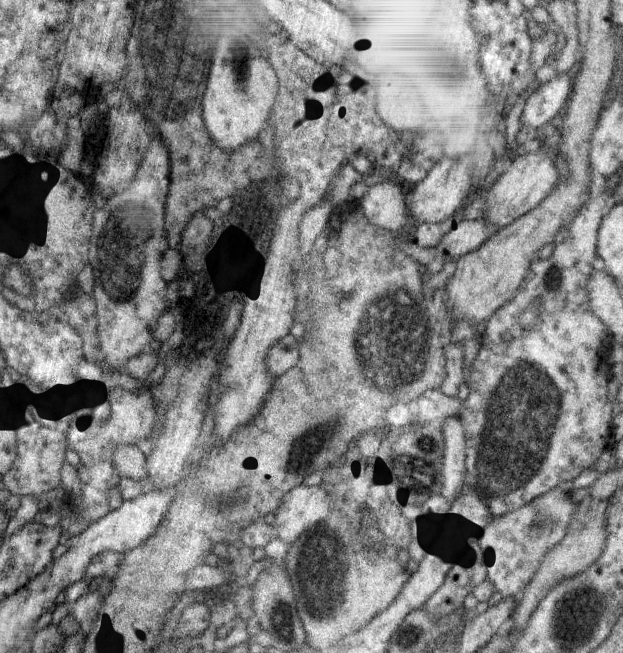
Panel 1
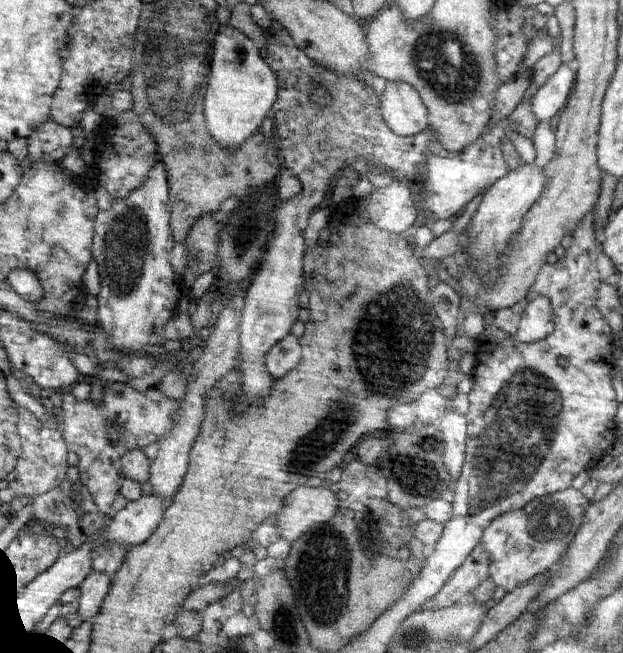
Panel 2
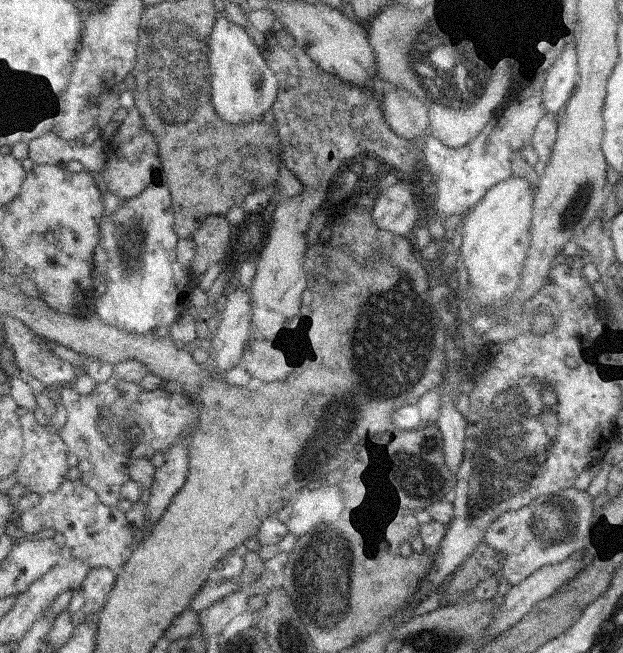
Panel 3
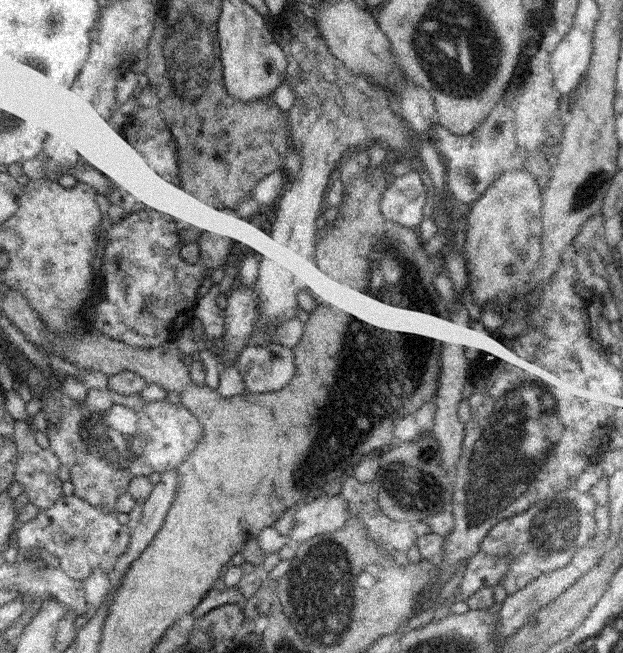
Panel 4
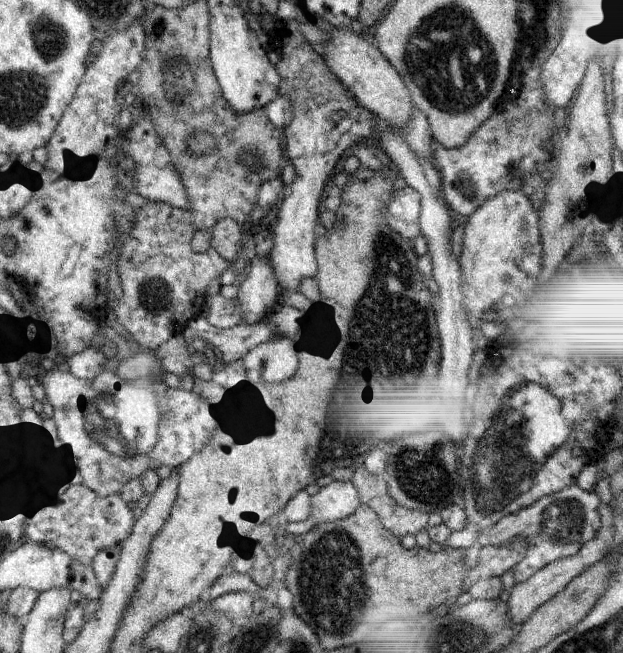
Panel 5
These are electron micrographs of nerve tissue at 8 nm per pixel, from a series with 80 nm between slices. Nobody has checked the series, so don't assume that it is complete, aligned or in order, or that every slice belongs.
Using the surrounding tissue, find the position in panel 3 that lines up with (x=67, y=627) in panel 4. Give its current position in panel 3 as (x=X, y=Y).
(x=73, y=616)

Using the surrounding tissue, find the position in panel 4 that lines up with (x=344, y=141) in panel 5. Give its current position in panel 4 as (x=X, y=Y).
(x=351, y=128)

